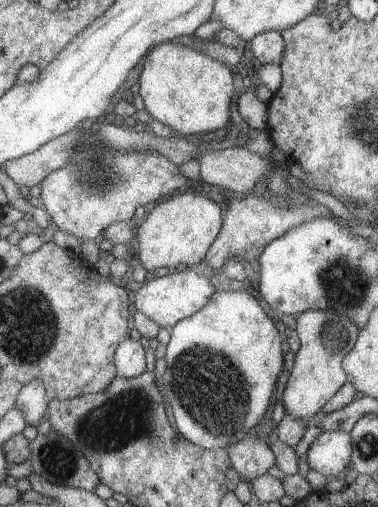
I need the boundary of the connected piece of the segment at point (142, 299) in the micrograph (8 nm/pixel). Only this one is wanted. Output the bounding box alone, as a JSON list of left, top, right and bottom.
[133,268,215,330]

